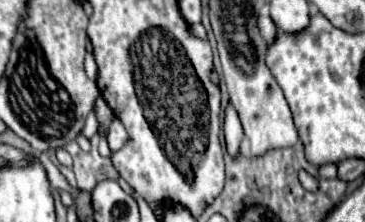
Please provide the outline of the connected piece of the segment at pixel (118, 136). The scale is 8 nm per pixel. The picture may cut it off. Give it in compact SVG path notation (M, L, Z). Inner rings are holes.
M113 119L113 123L111 123L111 127L109 127L109 147L111 147L111 151L119 151L123 145L125 145L125 141L127 141L127 131L125 131L125 127L121 125L121 121L119 119Z

